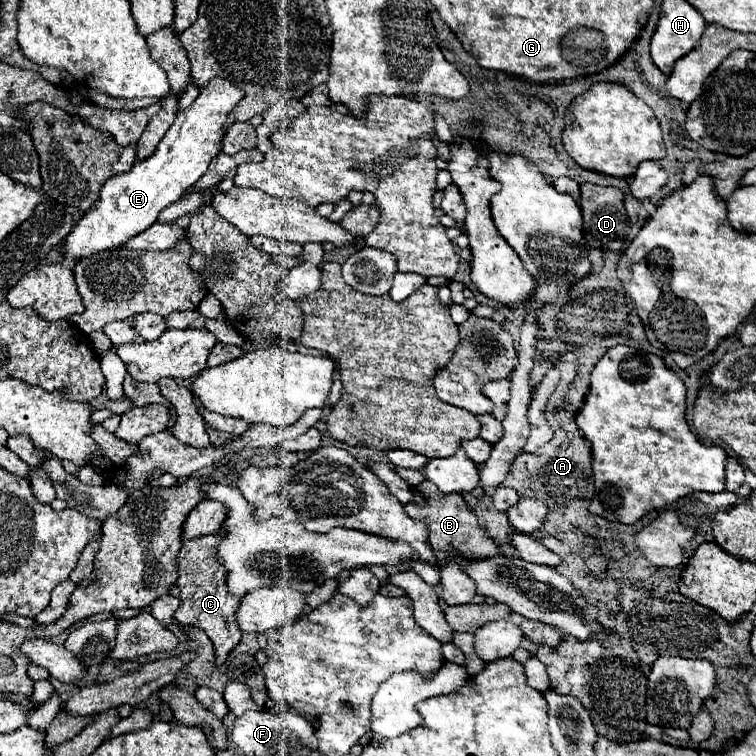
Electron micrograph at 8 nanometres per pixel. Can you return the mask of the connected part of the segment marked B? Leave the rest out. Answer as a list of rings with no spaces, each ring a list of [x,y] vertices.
[[[423,480],[419,486],[413,488],[415,498],[405,504],[405,512],[415,518],[423,520],[429,526],[429,544],[435,552],[459,552],[465,558],[491,558],[501,554],[501,548],[495,546],[493,538],[487,534],[485,528],[479,526],[477,516],[467,506],[467,502],[461,498],[461,494],[441,494],[431,482]]]

